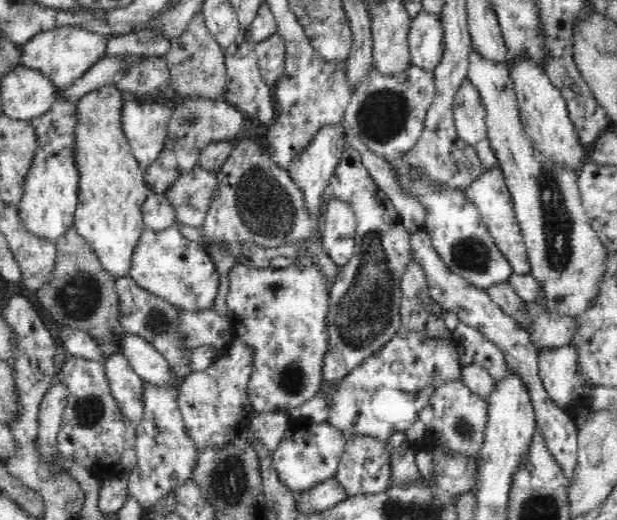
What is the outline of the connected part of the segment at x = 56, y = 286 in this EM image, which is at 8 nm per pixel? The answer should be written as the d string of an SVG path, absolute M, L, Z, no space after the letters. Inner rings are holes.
M74 225L67 230L65 235L59 237L55 244L57 249L56 265L47 282L37 291L39 304L44 308L43 312L51 315L59 324L86 332L95 341L98 341L98 346L100 351L102 351L101 362L105 364L106 359L120 351L120 345L126 334L121 328L119 296L117 296L117 290L115 290L117 277L110 275L103 268L91 244L87 243L86 239L77 233Z

